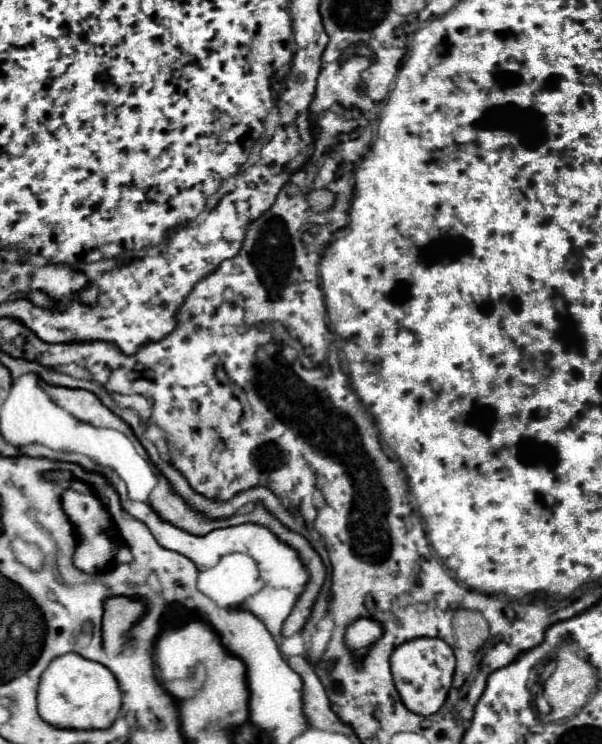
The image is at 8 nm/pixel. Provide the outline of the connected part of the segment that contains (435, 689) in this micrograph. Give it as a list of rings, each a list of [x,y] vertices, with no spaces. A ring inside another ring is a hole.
[[[415,638],[401,644],[391,654],[391,672],[399,696],[411,712],[421,716],[431,716],[443,706],[447,692],[451,688],[453,670],[455,670],[453,650],[441,638]]]

